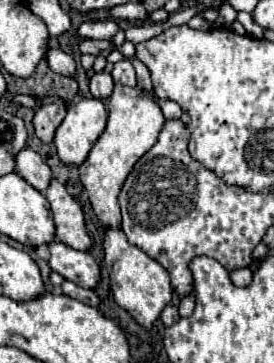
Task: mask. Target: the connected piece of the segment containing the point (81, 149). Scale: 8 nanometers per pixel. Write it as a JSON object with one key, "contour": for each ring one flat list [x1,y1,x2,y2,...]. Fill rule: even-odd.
{"contour":[[83,98,79,104,71,106,67,110,65,120,61,122,61,126,55,132,55,148,57,148,59,158,65,164,77,164,77,166,83,164,83,160,87,158,89,150,93,148,97,138,103,134,105,126,107,126,107,110,105,110,105,104,101,100,97,100,97,98]]}

